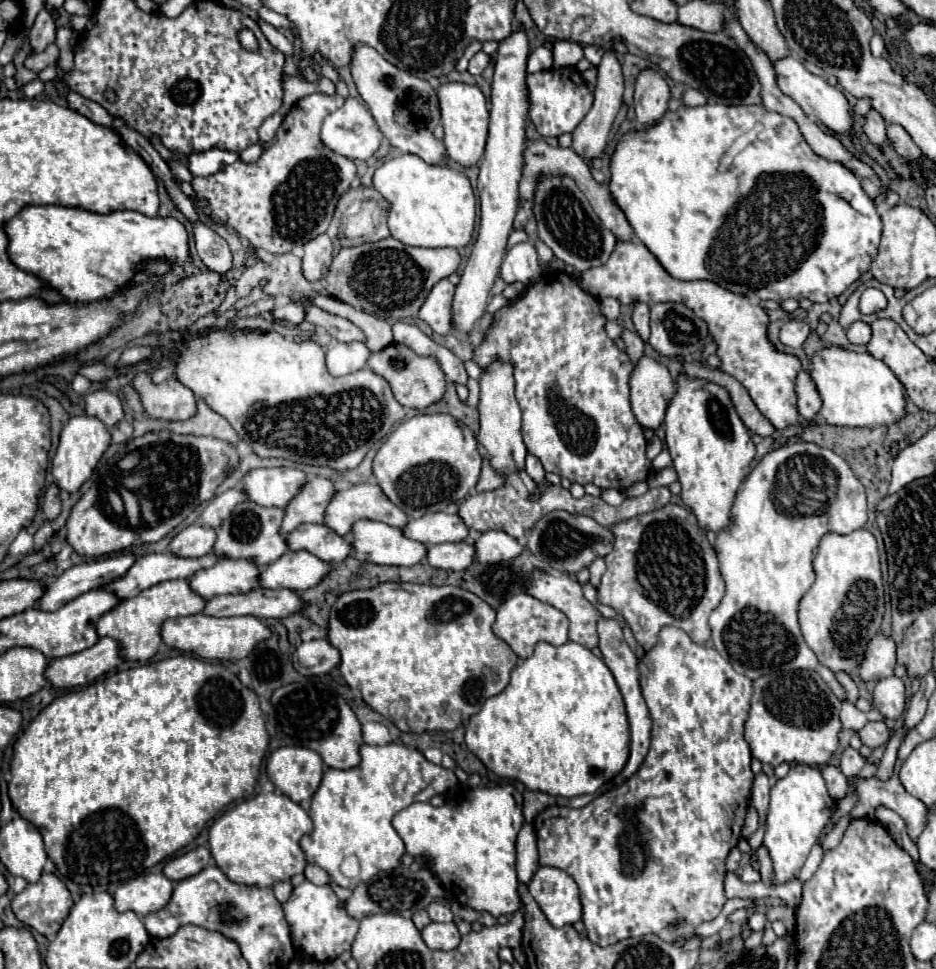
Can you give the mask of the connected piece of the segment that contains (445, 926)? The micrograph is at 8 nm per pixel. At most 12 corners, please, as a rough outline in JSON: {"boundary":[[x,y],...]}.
{"boundary":[[430,923],[422,939],[430,949],[458,947],[454,923]]}

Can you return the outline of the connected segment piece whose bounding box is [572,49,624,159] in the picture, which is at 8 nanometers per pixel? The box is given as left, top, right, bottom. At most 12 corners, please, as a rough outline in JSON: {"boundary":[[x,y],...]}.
{"boundary":[[608,49],[594,105],[572,133],[582,159],[604,153],[622,107],[622,69]]}

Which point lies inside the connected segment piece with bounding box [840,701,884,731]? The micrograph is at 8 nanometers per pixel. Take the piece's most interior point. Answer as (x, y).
(851, 718)

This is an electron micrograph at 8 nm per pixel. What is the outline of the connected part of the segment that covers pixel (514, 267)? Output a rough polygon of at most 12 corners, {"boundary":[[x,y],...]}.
{"boundary":[[530,241],[516,243],[504,257],[506,283],[532,285],[542,277]]}

